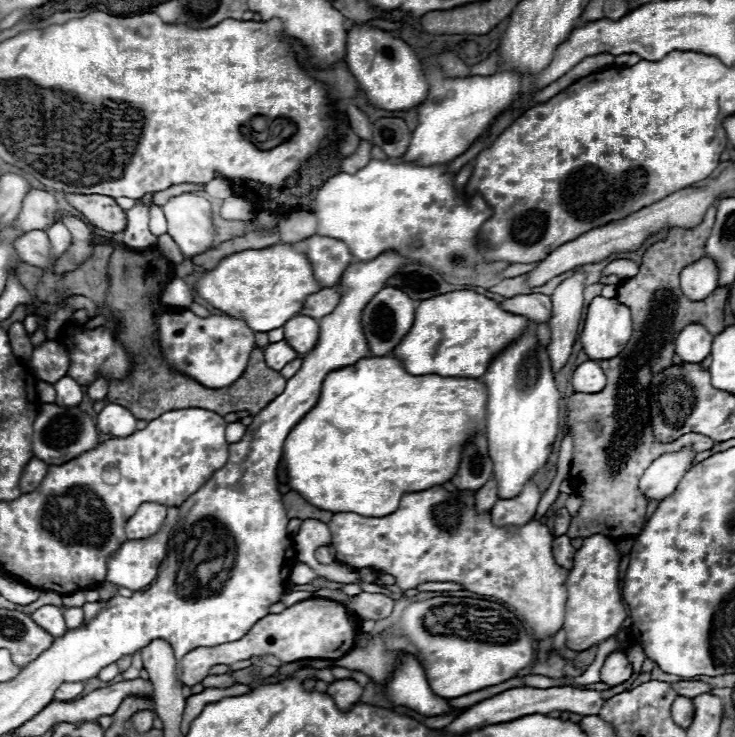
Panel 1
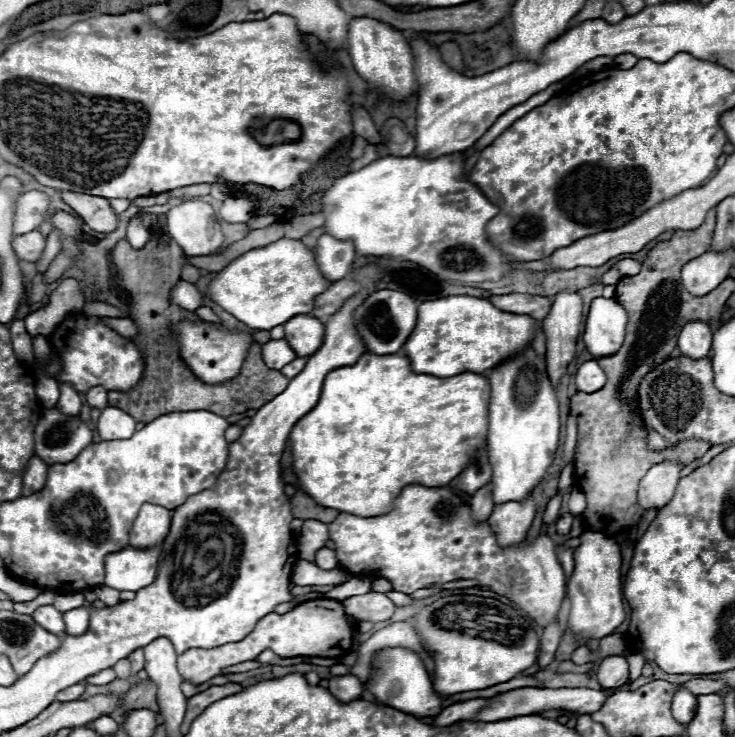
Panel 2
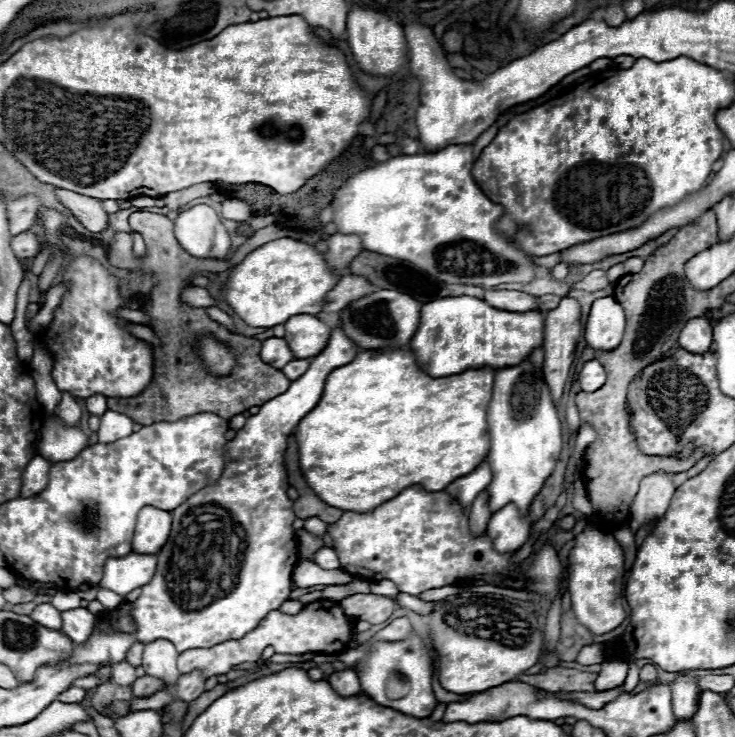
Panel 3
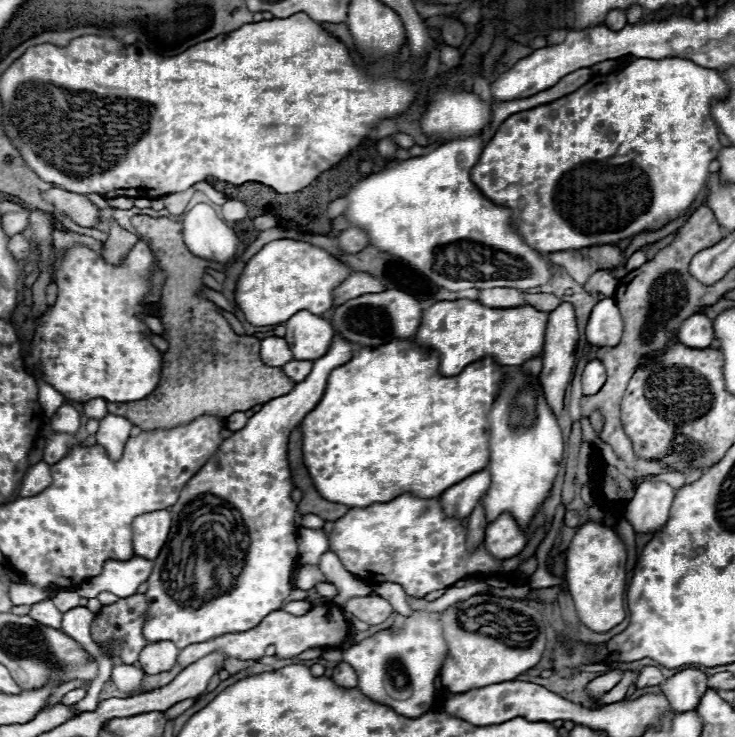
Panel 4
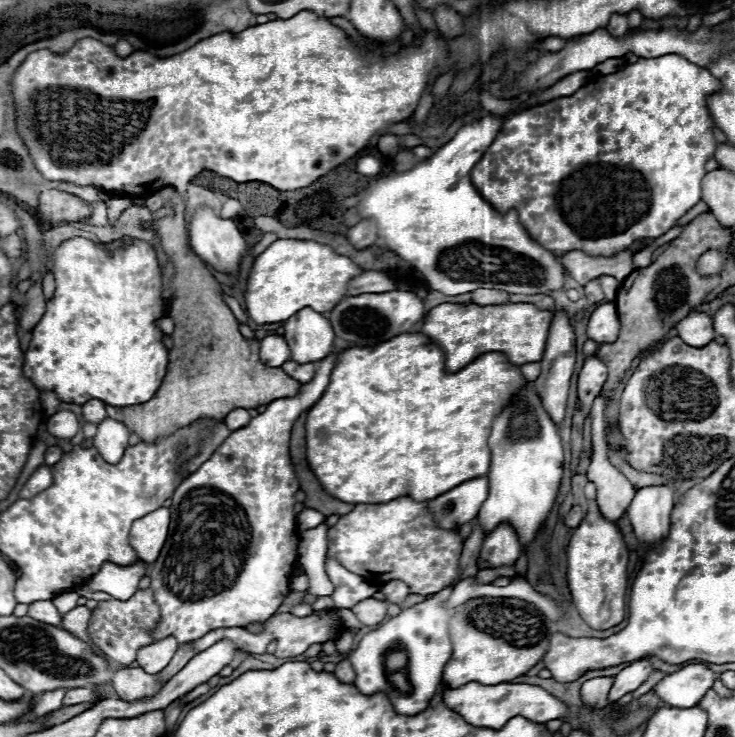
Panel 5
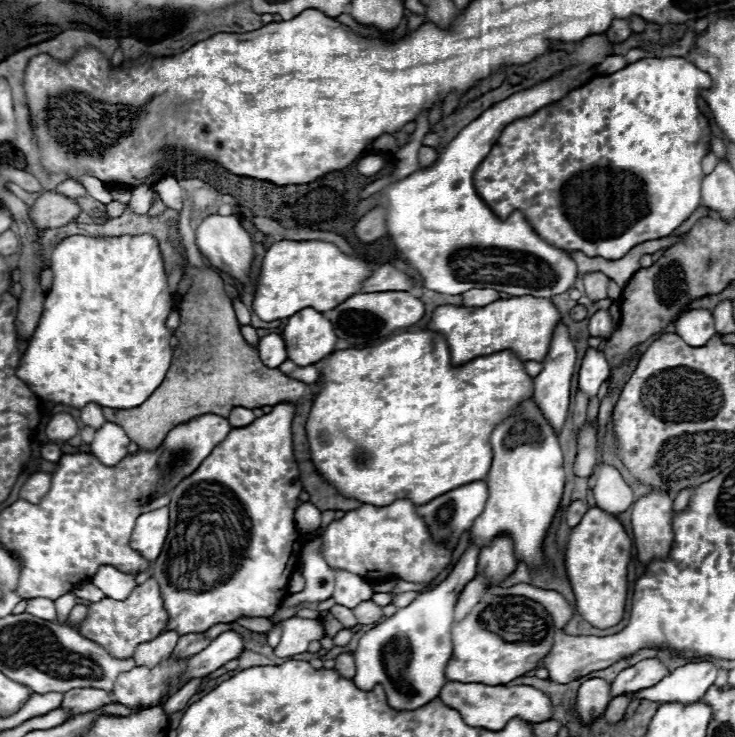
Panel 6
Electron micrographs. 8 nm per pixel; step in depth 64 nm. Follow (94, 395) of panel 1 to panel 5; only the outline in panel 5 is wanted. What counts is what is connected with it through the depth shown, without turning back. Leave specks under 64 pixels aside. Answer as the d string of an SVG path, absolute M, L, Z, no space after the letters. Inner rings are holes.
M88 400L86 404L82 404L82 416L90 424L100 424L106 418L104 404L100 400Z

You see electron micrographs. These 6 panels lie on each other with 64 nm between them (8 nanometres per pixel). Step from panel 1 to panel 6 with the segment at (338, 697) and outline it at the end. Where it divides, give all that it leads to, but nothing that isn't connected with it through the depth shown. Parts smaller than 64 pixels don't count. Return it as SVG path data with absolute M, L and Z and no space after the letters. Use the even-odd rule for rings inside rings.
M344 652L336 658L336 670L344 676L344 678L352 678L356 674L356 662L354 662L354 654Z

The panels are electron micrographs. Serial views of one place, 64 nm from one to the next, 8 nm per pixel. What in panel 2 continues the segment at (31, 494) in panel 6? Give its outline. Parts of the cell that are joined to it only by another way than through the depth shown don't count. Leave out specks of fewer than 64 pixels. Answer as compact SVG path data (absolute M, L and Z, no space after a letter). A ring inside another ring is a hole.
M38 456L30 458L26 470L24 470L24 486L22 486L22 496L30 496L38 490L44 488L46 484L46 472L48 472L48 464L44 460L40 460Z

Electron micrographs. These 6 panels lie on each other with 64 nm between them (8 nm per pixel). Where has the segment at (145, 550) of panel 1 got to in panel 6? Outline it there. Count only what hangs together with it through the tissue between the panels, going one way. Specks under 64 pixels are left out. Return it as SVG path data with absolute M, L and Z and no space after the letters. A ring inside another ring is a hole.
M102 566L94 576L92 576L92 584L98 586L108 598L114 600L126 600L126 596L136 588L134 582L136 574L126 574L116 570L114 566Z

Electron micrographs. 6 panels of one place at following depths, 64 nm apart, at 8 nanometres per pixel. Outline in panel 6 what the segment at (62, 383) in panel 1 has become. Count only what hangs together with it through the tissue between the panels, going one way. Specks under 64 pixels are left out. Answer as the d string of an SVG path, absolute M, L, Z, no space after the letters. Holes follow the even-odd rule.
M56 414L46 426L46 436L50 440L70 440L78 434L78 424L70 414Z

